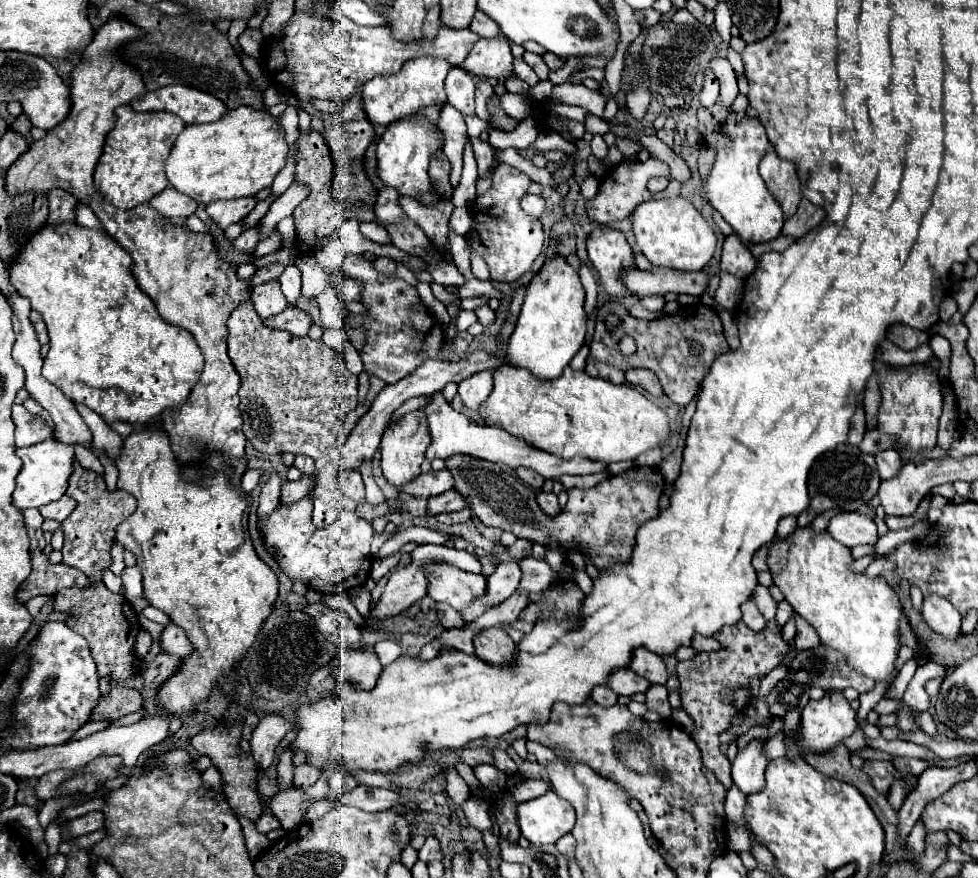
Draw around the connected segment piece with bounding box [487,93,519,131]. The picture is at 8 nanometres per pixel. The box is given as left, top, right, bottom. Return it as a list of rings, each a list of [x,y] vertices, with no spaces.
[[[491,95],[487,99],[487,109],[489,109],[489,115],[491,115],[491,127],[495,129],[501,129],[501,131],[513,131],[517,127],[517,119],[509,117],[503,109],[501,109],[501,103],[499,103],[499,95]]]

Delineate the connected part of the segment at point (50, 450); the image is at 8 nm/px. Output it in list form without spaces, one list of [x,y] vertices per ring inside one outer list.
[[[45,439],[41,443],[31,445],[31,447],[21,447],[15,453],[23,461],[21,473],[17,475],[17,487],[13,491],[13,503],[19,509],[41,507],[41,505],[57,501],[59,497],[65,495],[67,485],[69,485],[69,477],[73,473],[73,463],[75,463],[73,447],[63,445],[57,439]]]

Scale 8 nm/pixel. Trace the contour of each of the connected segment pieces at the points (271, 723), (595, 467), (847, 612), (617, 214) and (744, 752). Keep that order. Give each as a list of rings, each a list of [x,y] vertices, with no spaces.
[[[263,715],[259,725],[253,729],[251,737],[251,753],[261,769],[267,769],[275,757],[275,747],[283,741],[283,737],[295,727],[293,721],[283,715]]]
[[[433,393],[433,401],[423,411],[427,415],[429,429],[431,429],[431,439],[433,439],[427,453],[425,453],[429,461],[443,459],[443,457],[447,459],[453,453],[463,453],[463,455],[473,455],[477,459],[487,459],[487,461],[493,461],[493,463],[505,463],[511,469],[527,467],[527,469],[537,471],[545,479],[555,479],[555,477],[561,477],[561,475],[589,475],[589,473],[599,473],[599,471],[607,469],[607,465],[599,465],[599,461],[583,461],[583,459],[563,461],[561,457],[555,457],[551,453],[543,453],[541,449],[535,449],[535,447],[527,445],[523,439],[517,439],[503,429],[487,427],[487,425],[475,425],[463,413],[457,413],[443,399],[441,393]]]
[[[797,527],[791,537],[777,539],[769,547],[767,565],[773,575],[773,583],[783,591],[785,599],[805,621],[809,621],[819,633],[821,641],[841,653],[847,655],[847,663],[875,679],[885,681],[891,677],[897,651],[899,651],[899,619],[901,619],[901,603],[897,593],[887,585],[883,577],[867,577],[865,573],[857,573],[851,569],[853,565],[851,549],[835,541],[829,533],[813,533],[809,527]]]
[[[651,157],[645,163],[623,161],[617,167],[609,169],[609,173],[603,177],[603,181],[599,185],[599,193],[595,195],[595,199],[587,201],[587,205],[585,205],[589,219],[597,221],[599,225],[611,225],[615,221],[623,221],[625,217],[629,217],[639,203],[653,199],[653,195],[647,191],[647,181],[651,177],[669,177],[669,167],[663,161]]]
[[[755,739],[747,747],[737,751],[737,757],[731,765],[731,775],[737,787],[743,793],[757,793],[765,785],[765,767],[767,767],[767,757],[765,757],[765,741]]]

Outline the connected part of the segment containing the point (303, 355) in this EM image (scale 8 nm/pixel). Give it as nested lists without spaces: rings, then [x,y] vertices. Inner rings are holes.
[[[241,303],[227,321],[229,329],[229,357],[233,361],[235,371],[241,377],[241,417],[243,417],[243,433],[247,441],[259,451],[267,455],[281,455],[281,453],[303,453],[315,459],[319,469],[319,491],[313,493],[313,525],[327,527],[331,525],[341,511],[353,509],[353,503],[345,499],[339,491],[339,443],[337,435],[341,433],[343,419],[349,411],[357,407],[357,375],[349,373],[345,367],[345,355],[339,349],[331,349],[321,339],[313,341],[309,337],[295,337],[287,331],[269,329],[263,325],[261,317],[255,313],[253,303]]]

